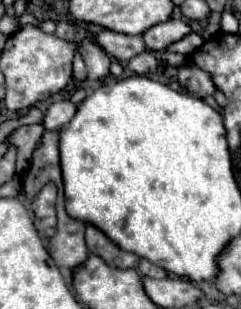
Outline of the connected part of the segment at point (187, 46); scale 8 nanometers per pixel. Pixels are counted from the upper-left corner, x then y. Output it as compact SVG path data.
M193 32L193 34L189 34L189 36L185 36L185 38L169 44L167 50L169 50L169 52L179 52L179 54L183 54L183 56L189 56L189 54L193 54L201 44L203 44L203 38Z

